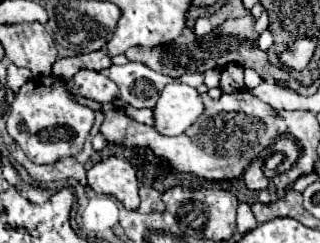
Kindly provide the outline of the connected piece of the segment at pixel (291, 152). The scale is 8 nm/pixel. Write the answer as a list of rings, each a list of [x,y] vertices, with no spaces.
[[[279,137],[279,139],[273,143],[271,151],[279,151],[279,153],[283,153],[287,159],[297,159],[299,153],[301,153],[299,147],[295,145],[295,141],[293,141],[291,137]]]

